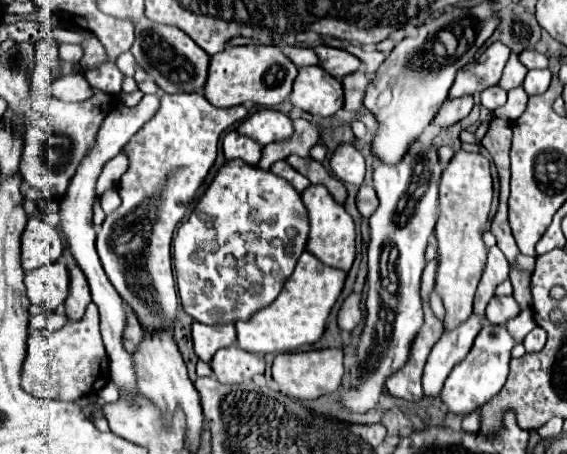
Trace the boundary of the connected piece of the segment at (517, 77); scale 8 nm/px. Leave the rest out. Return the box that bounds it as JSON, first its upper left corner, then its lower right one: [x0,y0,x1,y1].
[499,54,527,90]

